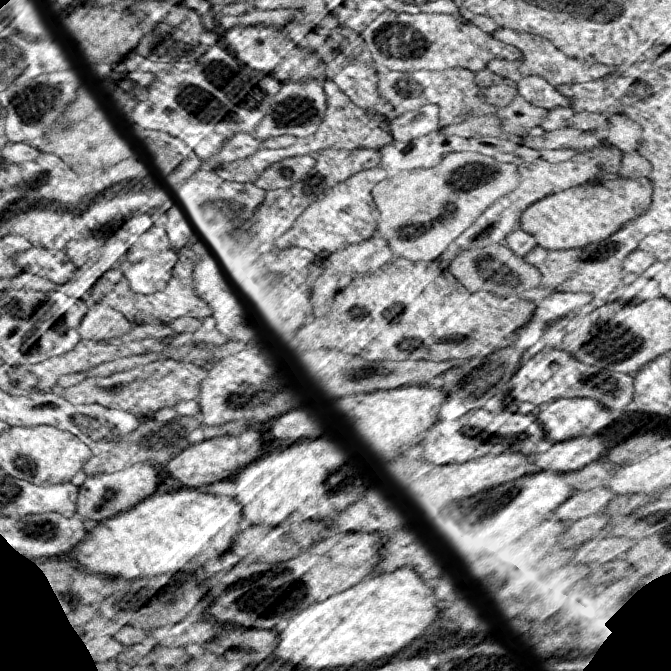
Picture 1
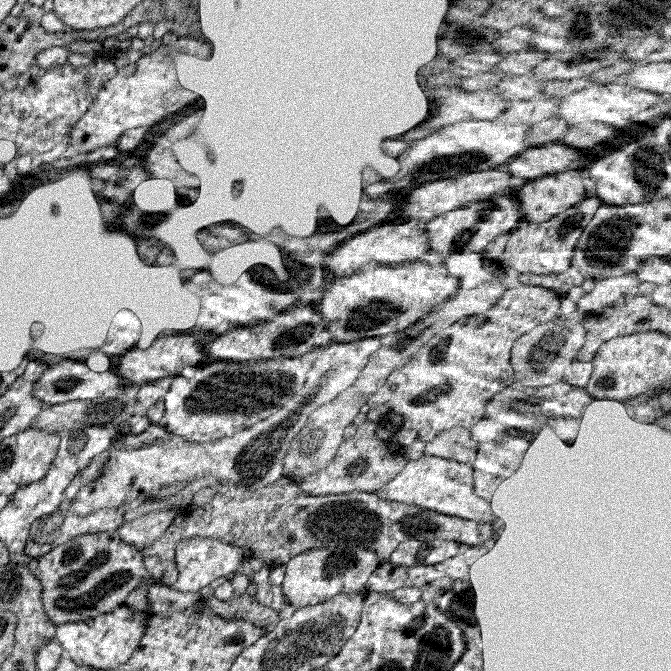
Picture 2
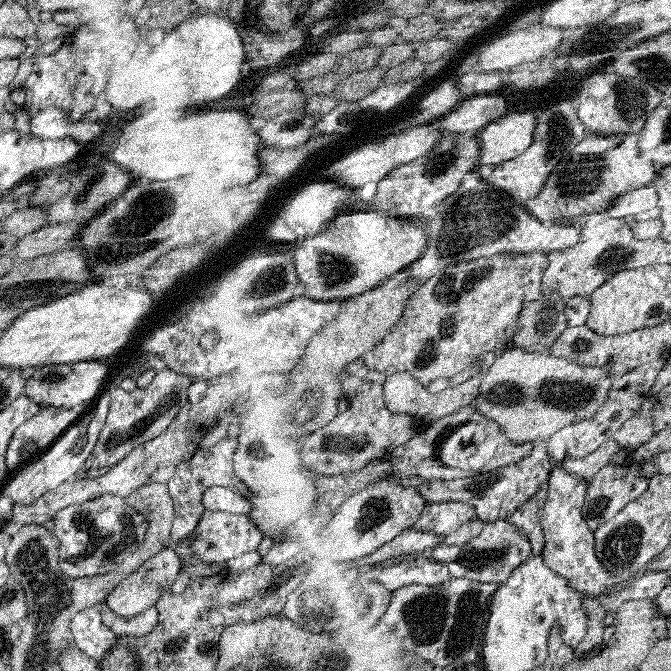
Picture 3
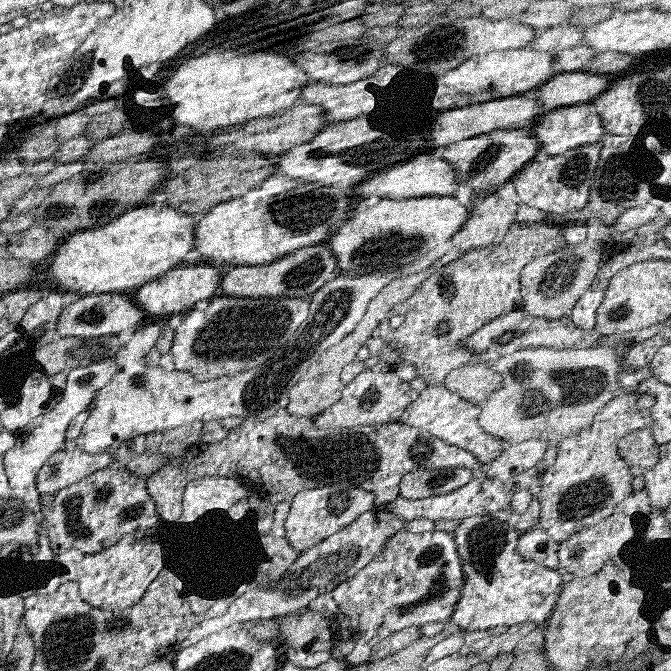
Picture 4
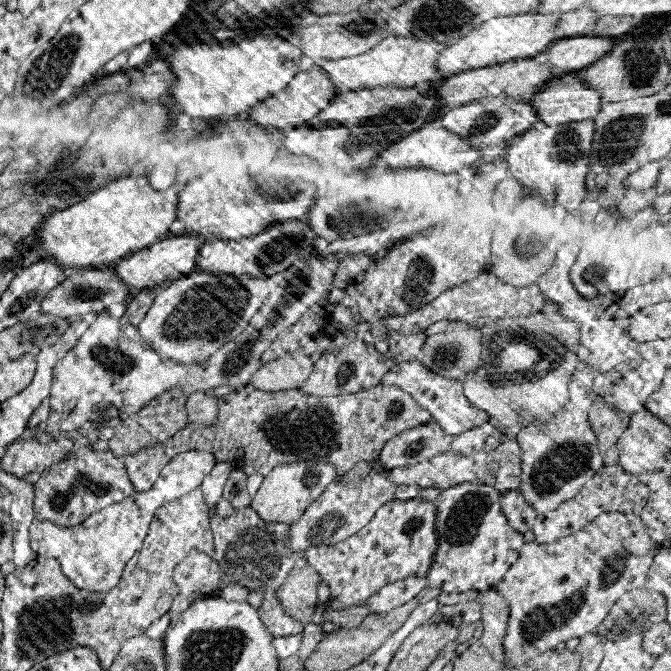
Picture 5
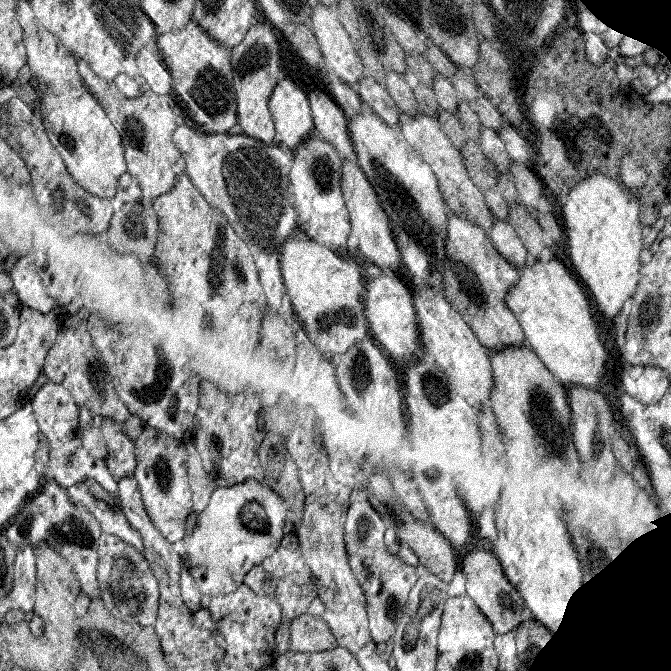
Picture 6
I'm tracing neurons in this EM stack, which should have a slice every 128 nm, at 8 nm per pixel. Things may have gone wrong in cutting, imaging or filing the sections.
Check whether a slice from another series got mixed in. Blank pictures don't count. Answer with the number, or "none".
none

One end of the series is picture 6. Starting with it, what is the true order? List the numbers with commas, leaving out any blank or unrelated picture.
6, 3, 1, 2, 4, 5

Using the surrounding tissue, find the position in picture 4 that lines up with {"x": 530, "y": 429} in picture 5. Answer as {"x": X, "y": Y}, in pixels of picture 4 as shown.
{"x": 557, "y": 467}

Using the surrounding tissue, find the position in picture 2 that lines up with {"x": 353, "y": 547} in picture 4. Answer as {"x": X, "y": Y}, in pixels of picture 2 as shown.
{"x": 346, "y": 615}

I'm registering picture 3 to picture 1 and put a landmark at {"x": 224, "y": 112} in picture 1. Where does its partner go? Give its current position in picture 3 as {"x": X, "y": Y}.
{"x": 446, "y": 601}

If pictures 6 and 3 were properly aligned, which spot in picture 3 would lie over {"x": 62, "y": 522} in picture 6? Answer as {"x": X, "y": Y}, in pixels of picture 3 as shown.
{"x": 428, "y": 612}

